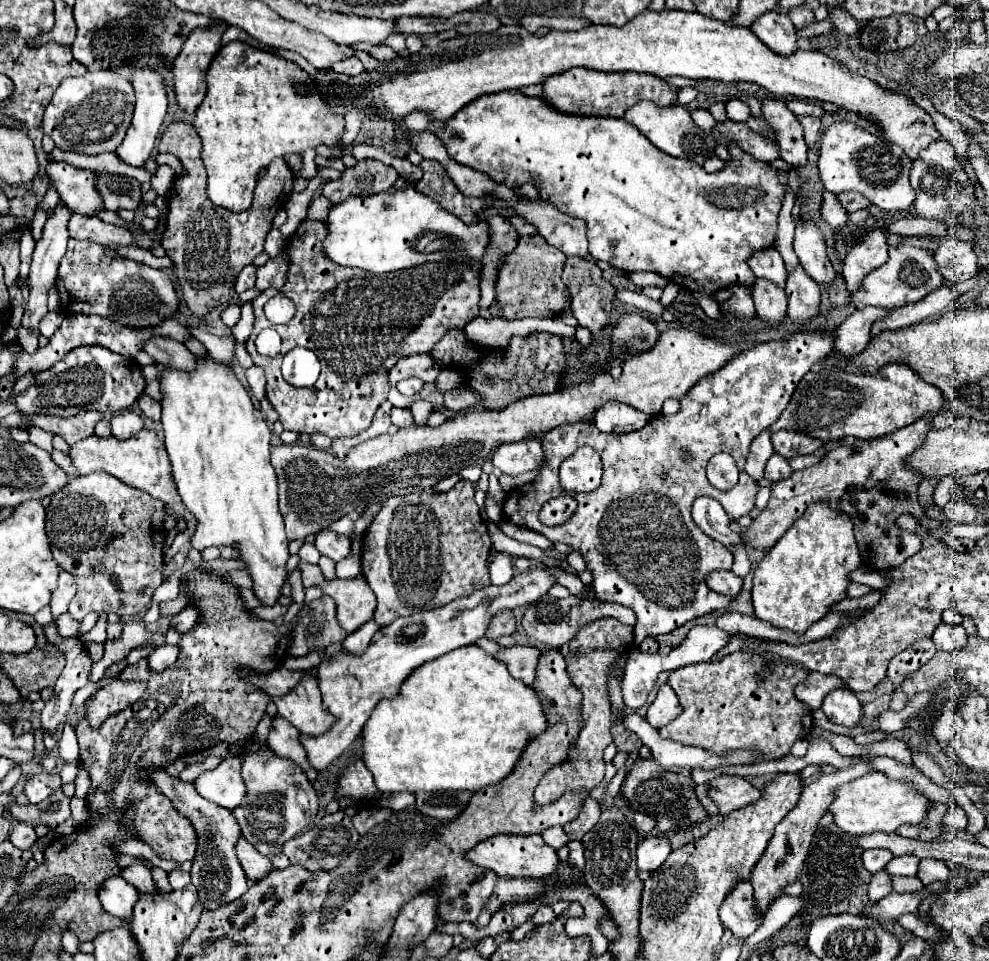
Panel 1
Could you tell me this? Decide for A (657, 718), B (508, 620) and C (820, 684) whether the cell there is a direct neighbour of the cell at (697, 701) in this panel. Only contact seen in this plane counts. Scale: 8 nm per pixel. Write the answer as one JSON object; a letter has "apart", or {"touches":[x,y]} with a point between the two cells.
{"A":{"touches":[679,703]},"B":"apart","C":{"touches":[798,697]}}

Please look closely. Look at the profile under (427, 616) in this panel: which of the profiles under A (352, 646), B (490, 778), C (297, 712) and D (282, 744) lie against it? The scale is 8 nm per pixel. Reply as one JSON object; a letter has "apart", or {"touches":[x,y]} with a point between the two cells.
{"A":{"touches":[365,650]},"B":{"touches":[408,677]},"C":{"touches":[325,711]},"D":{"touches":[307,756]}}

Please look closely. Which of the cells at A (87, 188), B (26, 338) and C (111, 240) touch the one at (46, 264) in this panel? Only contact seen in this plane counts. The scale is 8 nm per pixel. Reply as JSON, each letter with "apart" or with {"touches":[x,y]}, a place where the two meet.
{"A":{"touches":[65,204]},"B":{"touches":[29,329]},"C":{"touches":[67,227]}}

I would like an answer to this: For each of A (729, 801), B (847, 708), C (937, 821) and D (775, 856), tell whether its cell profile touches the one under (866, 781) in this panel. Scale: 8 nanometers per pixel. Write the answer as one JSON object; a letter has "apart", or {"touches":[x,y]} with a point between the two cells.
{"A":"apart","B":"apart","C":{"touches":[920,823]},"D":{"touches":[846,783]}}

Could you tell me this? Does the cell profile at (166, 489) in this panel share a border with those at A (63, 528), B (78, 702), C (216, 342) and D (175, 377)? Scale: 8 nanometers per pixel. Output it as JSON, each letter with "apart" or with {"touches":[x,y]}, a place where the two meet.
{"A":{"touches":[129,485]},"B":"apart","C":"apart","D":{"touches":[176,488]}}

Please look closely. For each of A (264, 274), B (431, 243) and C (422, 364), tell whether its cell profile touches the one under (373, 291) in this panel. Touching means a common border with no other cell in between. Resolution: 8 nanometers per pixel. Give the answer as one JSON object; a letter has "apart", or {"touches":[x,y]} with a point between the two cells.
{"A":{"touches":[288,269]},"B":{"touches":[391,272]},"C":{"touches":[400,359]}}

